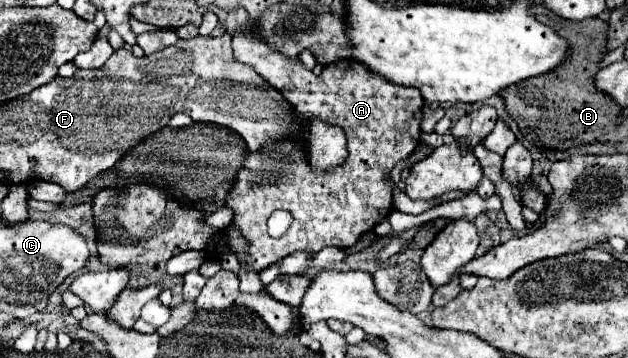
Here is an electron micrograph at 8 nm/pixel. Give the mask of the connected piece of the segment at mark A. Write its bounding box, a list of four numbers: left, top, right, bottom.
[225,41,425,271]

